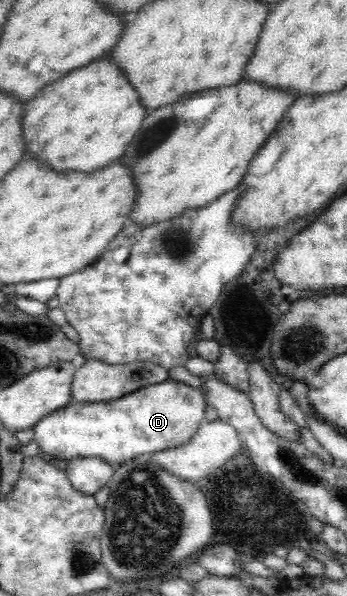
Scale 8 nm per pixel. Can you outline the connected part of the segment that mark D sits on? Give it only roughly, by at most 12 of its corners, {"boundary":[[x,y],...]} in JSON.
{"boundary":[[169,379],[69,402],[33,430],[63,465],[117,468],[177,448],[205,420],[203,393]]}

